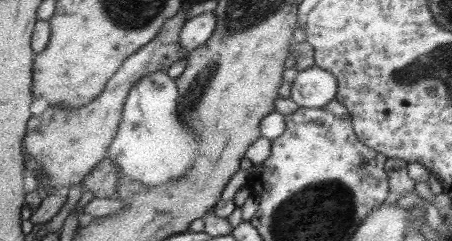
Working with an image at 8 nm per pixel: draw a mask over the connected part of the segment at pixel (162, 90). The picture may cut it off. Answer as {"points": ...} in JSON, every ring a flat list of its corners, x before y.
{"points":[[163,72,143,76,126,93,115,138,111,138,105,152,105,159,115,163,118,178,131,178,149,186,159,186,190,172,199,156,199,138,187,124,178,120,176,98,175,82]]}

